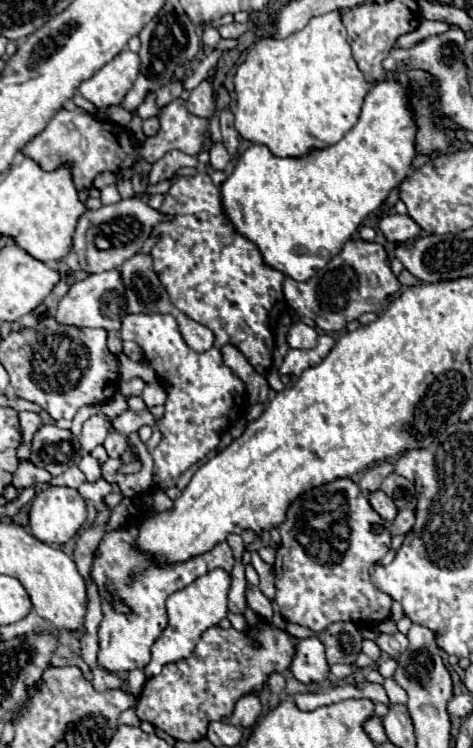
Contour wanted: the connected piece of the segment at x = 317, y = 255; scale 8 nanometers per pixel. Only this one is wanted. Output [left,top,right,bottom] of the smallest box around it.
[221,80,415,282]

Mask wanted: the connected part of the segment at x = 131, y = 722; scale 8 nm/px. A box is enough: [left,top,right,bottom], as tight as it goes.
[118,697,140,726]

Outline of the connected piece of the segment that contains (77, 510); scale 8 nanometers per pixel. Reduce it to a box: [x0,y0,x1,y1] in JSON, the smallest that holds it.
[29,486,87,546]

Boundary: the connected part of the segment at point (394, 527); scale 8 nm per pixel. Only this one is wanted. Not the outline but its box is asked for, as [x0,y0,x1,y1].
[389,508,415,534]

